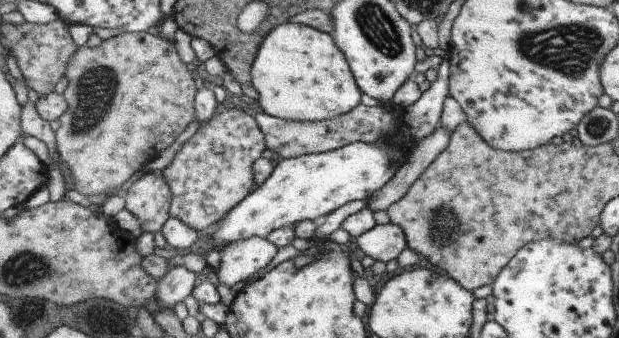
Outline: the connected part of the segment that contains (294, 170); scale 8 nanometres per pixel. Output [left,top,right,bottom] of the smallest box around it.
[209,58,450,251]

